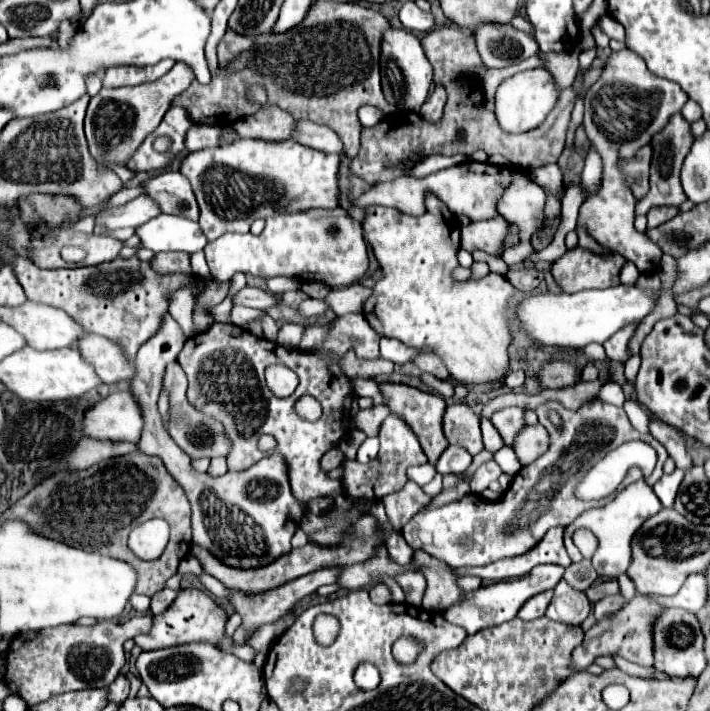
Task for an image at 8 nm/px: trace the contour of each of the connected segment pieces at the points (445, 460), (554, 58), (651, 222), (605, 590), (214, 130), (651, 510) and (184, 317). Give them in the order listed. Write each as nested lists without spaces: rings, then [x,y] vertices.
[[[449,445],[437,461],[437,471],[445,473],[465,473],[471,465],[471,455],[461,445]]]
[[[569,49],[569,51],[561,51],[561,53],[539,53],[547,63],[545,63],[545,69],[551,71],[551,75],[555,77],[557,85],[561,89],[565,87],[571,87],[573,81],[575,81],[575,75],[579,71],[579,49]]]
[[[655,207],[647,213],[647,229],[655,229],[661,223],[667,223],[679,213],[679,207]]]
[[[605,581],[605,583],[599,583],[599,585],[589,587],[589,589],[585,591],[585,595],[589,597],[589,601],[593,601],[593,603],[597,603],[599,599],[603,599],[603,597],[607,597],[607,595],[617,595],[617,593],[619,593],[617,581]]]
[[[195,125],[187,133],[187,151],[197,151],[205,147],[217,147],[221,141],[223,129],[221,127],[205,127],[205,125]]]
[[[635,481],[629,487],[625,487],[621,493],[617,493],[617,497],[613,501],[609,501],[605,507],[599,509],[589,509],[585,511],[581,517],[575,519],[575,523],[571,523],[565,529],[565,549],[571,557],[571,561],[581,561],[581,553],[573,543],[573,533],[577,529],[589,529],[597,539],[597,551],[593,555],[593,567],[599,575],[603,577],[617,577],[621,573],[627,571],[629,563],[631,563],[631,539],[635,535],[637,529],[641,529],[641,525],[645,523],[645,519],[657,515],[663,509],[661,501],[657,499],[657,495],[653,493],[653,489],[645,483],[645,481]]]
[[[183,287],[181,291],[175,291],[171,295],[171,305],[169,305],[169,315],[179,323],[179,327],[183,329],[183,333],[187,337],[193,335],[193,295],[187,287]]]

